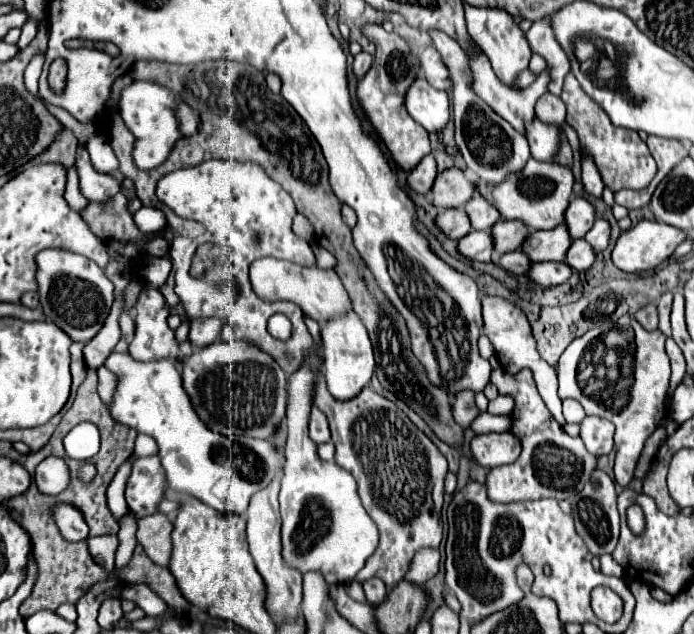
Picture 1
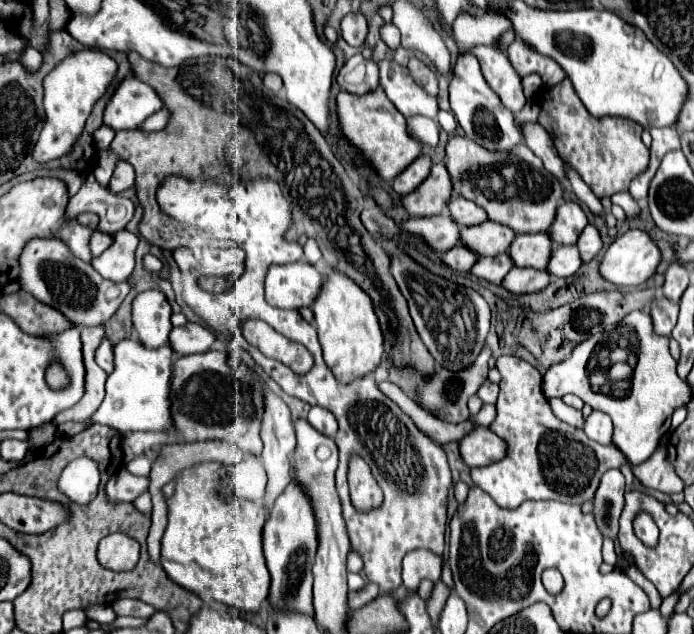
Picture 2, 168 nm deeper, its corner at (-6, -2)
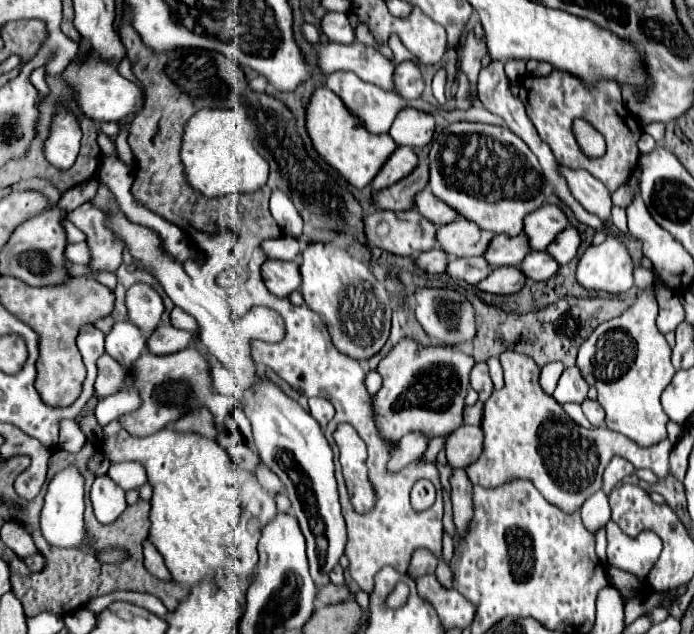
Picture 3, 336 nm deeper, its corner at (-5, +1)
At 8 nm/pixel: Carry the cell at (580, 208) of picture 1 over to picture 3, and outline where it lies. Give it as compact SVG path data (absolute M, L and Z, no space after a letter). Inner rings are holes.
M543 204L539 210L531 212L523 224L523 234L527 236L531 250L545 250L547 244L567 228L567 218L555 204Z

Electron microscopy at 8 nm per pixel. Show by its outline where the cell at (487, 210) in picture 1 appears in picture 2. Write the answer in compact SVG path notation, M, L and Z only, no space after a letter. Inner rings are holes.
M454 195L448 203L448 209L452 213L452 217L456 219L456 223L462 227L472 227L476 223L484 223L488 221L488 215L484 215L484 209L482 207L476 207L476 203L464 199L464 197L458 197Z

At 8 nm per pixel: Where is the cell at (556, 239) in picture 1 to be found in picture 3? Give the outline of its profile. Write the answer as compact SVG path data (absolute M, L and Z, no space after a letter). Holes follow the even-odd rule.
M493 236L491 244L487 246L487 254L485 260L487 264L491 264L491 268L499 268L499 266L519 266L521 260L529 254L529 242L527 236Z

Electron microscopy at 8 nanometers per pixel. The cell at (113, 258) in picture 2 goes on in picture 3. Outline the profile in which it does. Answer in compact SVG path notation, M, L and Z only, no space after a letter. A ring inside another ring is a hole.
M79 242L79 244L67 244L65 258L69 258L75 264L87 264L91 260L91 254L89 254L87 244L85 242Z

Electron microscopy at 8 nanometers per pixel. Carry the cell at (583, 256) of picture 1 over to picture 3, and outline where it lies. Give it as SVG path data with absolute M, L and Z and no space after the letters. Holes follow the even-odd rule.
M529 252L519 270L523 272L523 276L527 276L527 280L539 282L551 278L559 270L559 264L547 252Z

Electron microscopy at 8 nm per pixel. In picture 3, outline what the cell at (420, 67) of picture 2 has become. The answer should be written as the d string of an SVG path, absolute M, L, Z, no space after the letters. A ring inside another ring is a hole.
M401 62L395 66L395 90L403 98L419 98L423 92L421 70L413 62Z

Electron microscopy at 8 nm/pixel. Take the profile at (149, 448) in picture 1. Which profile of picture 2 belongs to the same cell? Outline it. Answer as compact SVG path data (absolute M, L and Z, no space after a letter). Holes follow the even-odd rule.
M140 455L136 459L132 459L126 469L134 475L148 475L150 473L150 467L152 467L152 459L148 455Z

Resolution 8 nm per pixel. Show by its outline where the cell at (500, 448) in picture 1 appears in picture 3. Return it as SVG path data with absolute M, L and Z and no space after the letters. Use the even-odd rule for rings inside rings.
M463 424L445 440L445 456L447 456L449 466L453 468L467 468L479 458L481 452L483 452L481 426Z

